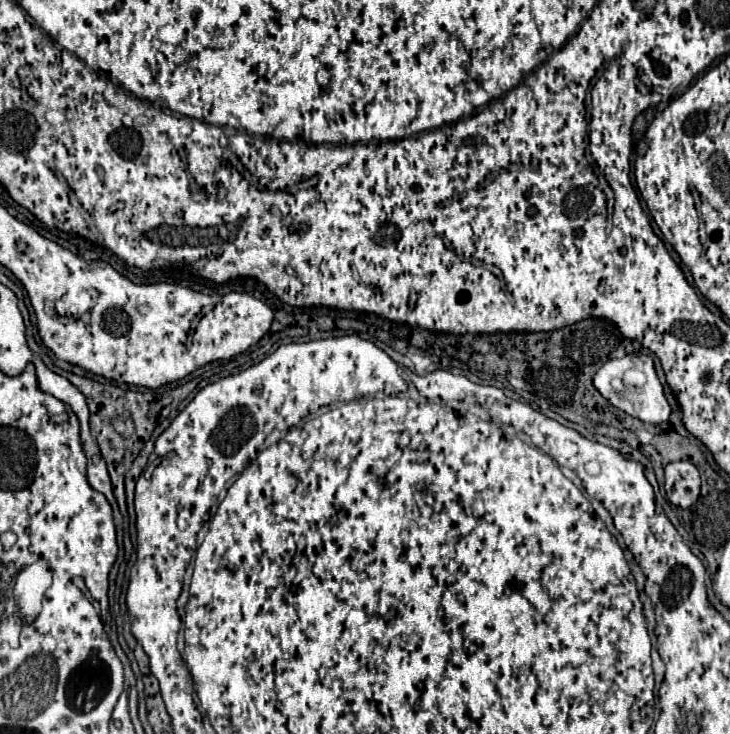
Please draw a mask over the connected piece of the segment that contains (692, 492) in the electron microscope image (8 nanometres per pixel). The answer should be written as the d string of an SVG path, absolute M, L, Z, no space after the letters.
M675 461L665 467L665 491L675 507L691 507L701 491L701 475L689 461Z

